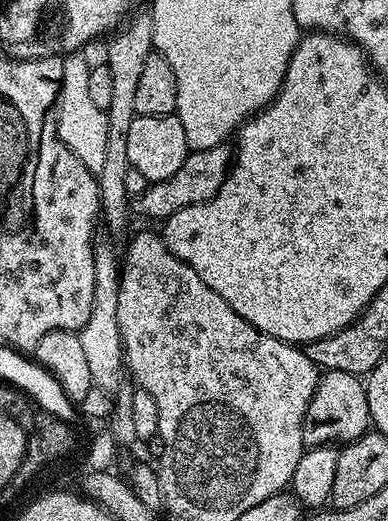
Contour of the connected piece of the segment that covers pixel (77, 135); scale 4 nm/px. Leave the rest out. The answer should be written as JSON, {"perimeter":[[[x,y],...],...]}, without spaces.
{"perimeter":[[[69,57],[64,60],[59,72],[59,90],[57,93],[57,136],[83,161],[83,165],[91,172],[97,173],[103,167],[106,160],[107,133],[109,132],[109,116],[99,110],[87,94],[87,73],[90,69],[88,62],[77,59],[81,57]]]}

